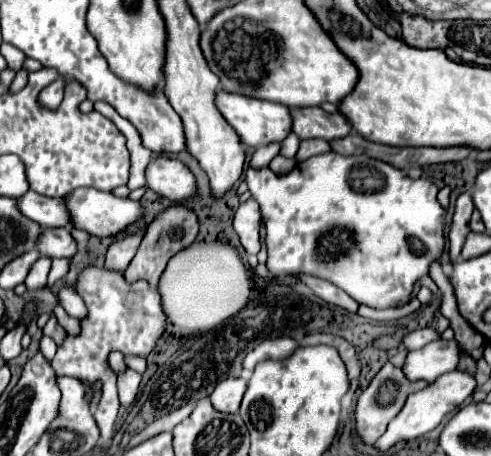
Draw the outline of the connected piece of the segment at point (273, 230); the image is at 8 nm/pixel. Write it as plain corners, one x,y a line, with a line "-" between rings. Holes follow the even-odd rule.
328,151
296,163
296,167
286,175
276,175
270,167
248,167
246,183
248,191
260,205
262,223
266,227
266,265
276,277
308,273
332,281
334,285
350,293
358,303
364,303
368,307
402,307
410,301
414,283
420,277
428,275
430,263
434,259
440,259
440,253
444,249
444,209
436,199
438,187
432,181
410,179
406,171
386,165
380,159
366,155
338,155
334,151
-
334,227
350,231
354,243
342,253
342,257
320,261
316,255
318,241

